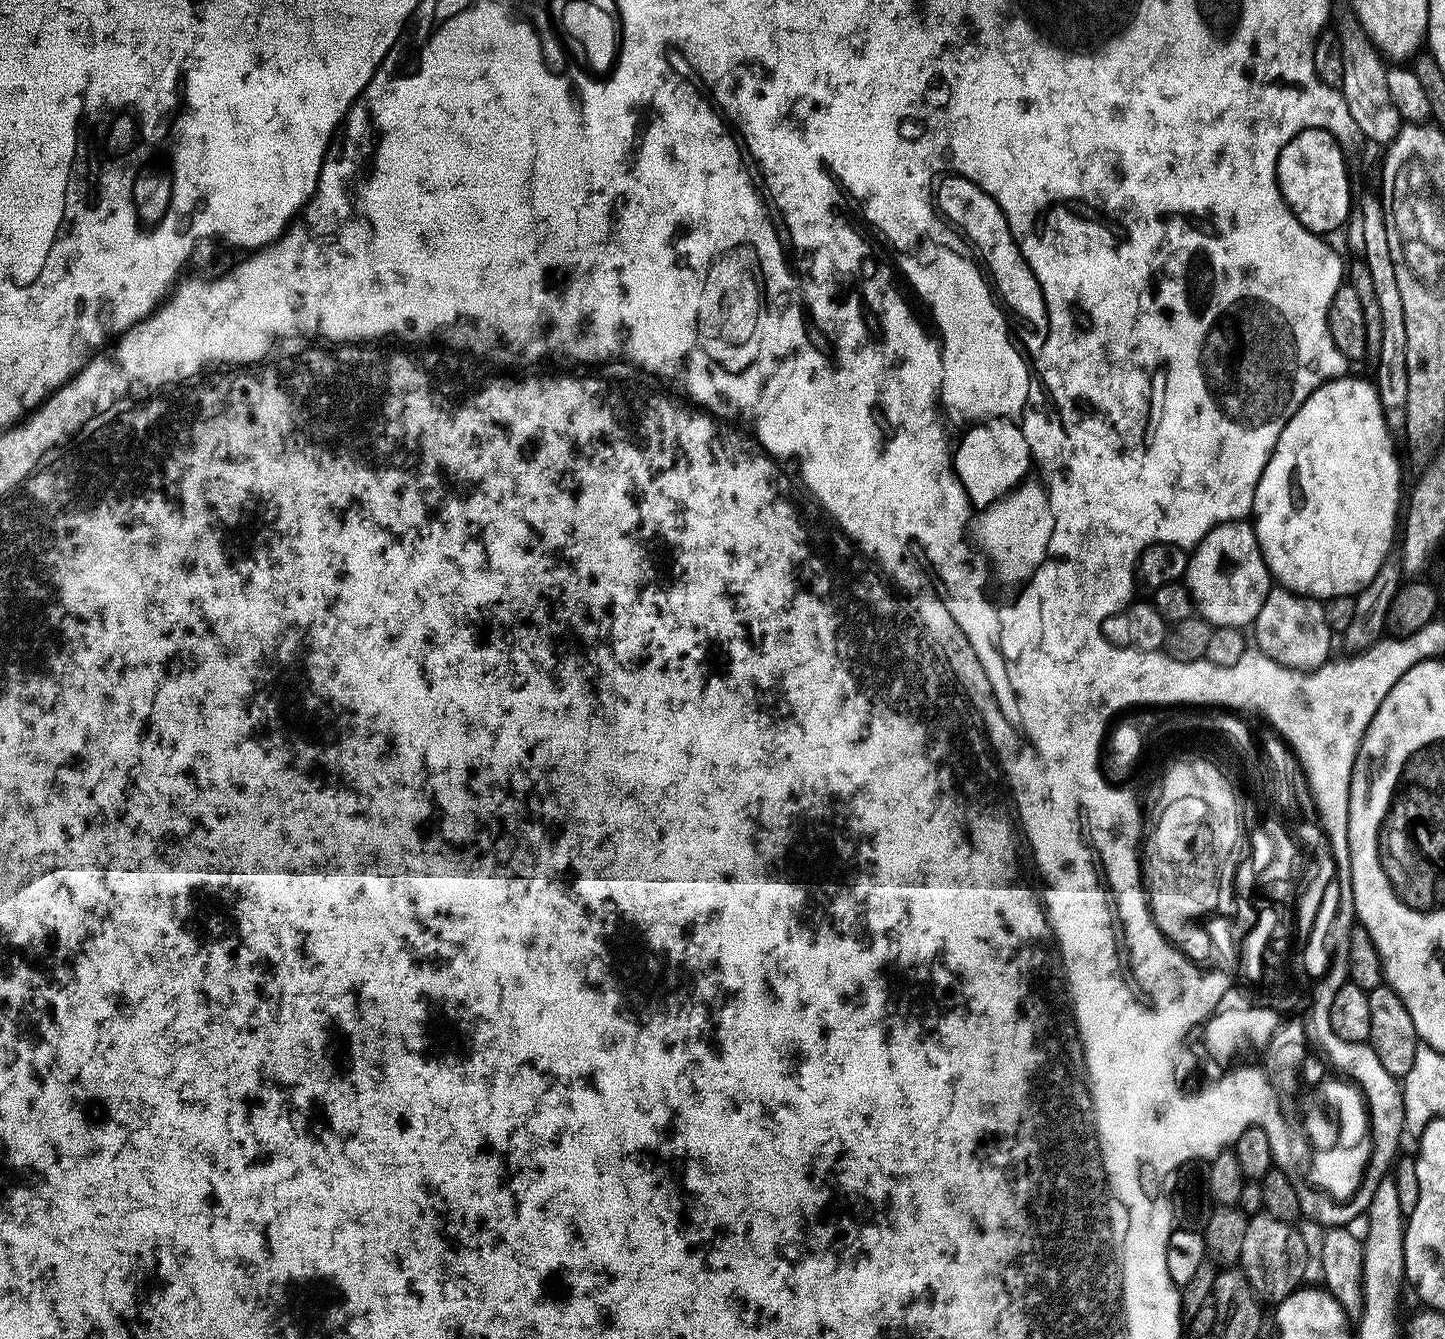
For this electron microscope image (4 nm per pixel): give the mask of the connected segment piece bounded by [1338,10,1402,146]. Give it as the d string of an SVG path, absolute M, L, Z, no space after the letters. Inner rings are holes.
M1347 11L1340 16L1340 32L1338 31L1338 43L1342 54L1342 86L1338 91L1354 122L1358 122L1358 130L1362 130L1365 141L1372 143L1373 140L1376 144L1387 146L1396 139L1402 121L1390 98L1390 88L1386 86L1386 60L1366 34L1355 11Z

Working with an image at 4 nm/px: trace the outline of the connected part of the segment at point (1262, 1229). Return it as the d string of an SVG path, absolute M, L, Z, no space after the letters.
M1265 1211L1255 1213L1249 1219L1238 1264L1244 1269L1250 1286L1261 1301L1284 1300L1305 1283L1304 1271L1308 1268L1308 1244L1296 1227L1295 1223L1279 1220Z

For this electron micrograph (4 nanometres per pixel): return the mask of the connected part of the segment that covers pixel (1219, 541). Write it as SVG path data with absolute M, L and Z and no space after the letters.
M1247 519L1227 520L1216 528L1211 528L1200 539L1200 543L1191 549L1188 557L1186 583L1192 592L1192 601L1196 603L1197 613L1209 624L1217 628L1247 629L1262 610L1269 592L1274 587L1271 572L1269 572L1263 554L1260 553L1260 543L1256 537L1255 527Z

